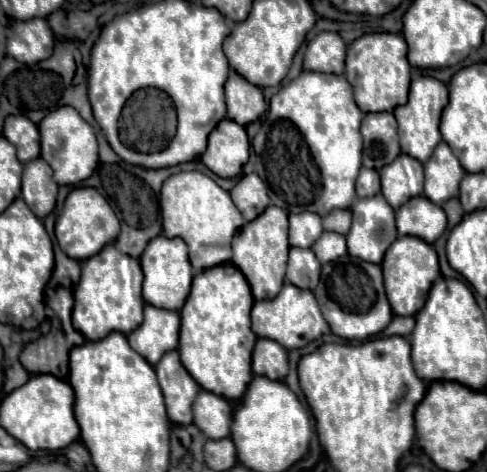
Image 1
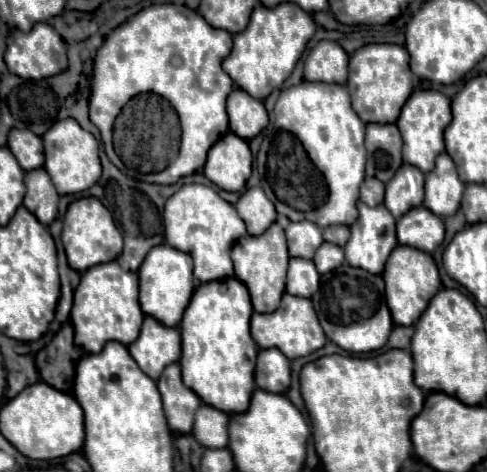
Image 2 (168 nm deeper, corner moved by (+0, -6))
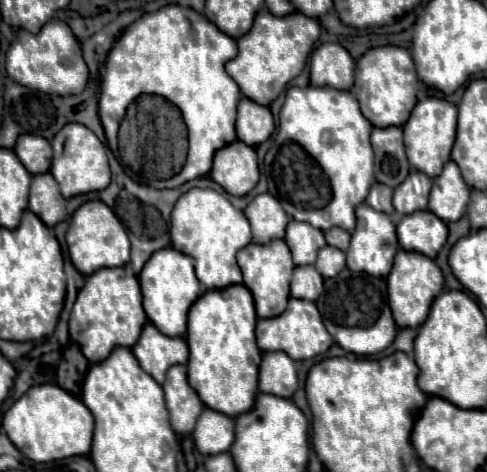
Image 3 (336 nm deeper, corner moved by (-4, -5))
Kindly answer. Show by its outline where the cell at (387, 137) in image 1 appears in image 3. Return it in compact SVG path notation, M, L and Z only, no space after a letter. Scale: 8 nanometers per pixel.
M399 126L373 128L371 144L375 152L375 178L391 188L399 186L409 174L409 162L403 148L403 130Z

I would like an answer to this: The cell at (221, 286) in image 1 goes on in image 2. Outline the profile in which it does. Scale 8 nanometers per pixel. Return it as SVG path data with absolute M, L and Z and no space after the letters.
M227 277L215 283L199 285L183 315L183 321L179 323L183 341L183 355L179 361L183 383L193 389L203 403L219 411L247 411L251 393L255 389L253 369L259 347L249 333L251 313L253 307L247 287L243 287L239 279Z

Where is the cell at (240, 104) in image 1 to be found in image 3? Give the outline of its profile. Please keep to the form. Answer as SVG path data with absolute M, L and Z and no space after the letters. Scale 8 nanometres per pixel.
M241 98L237 106L237 138L241 142L247 142L247 146L257 146L271 136L273 128L273 116L267 106Z

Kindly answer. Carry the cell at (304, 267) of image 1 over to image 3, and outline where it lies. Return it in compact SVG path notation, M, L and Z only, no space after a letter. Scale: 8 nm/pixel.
M297 266L291 280L291 296L315 302L323 292L323 278L315 266Z

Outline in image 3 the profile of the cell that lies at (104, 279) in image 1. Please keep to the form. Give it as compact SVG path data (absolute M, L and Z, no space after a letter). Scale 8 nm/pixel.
M123 266L103 268L87 276L85 286L79 290L77 302L71 310L69 336L73 342L79 344L81 352L91 364L103 362L103 358L107 358L107 354L111 354L115 346L131 348L137 342L147 322L141 300L143 298L141 298L139 282L131 272L131 268L129 270Z

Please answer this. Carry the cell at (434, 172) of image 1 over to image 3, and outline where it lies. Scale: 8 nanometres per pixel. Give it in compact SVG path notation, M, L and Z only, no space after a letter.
M449 160L443 172L433 180L429 210L435 216L443 218L443 222L455 222L465 214L469 194L471 192L461 178L459 166L455 166L455 162Z

